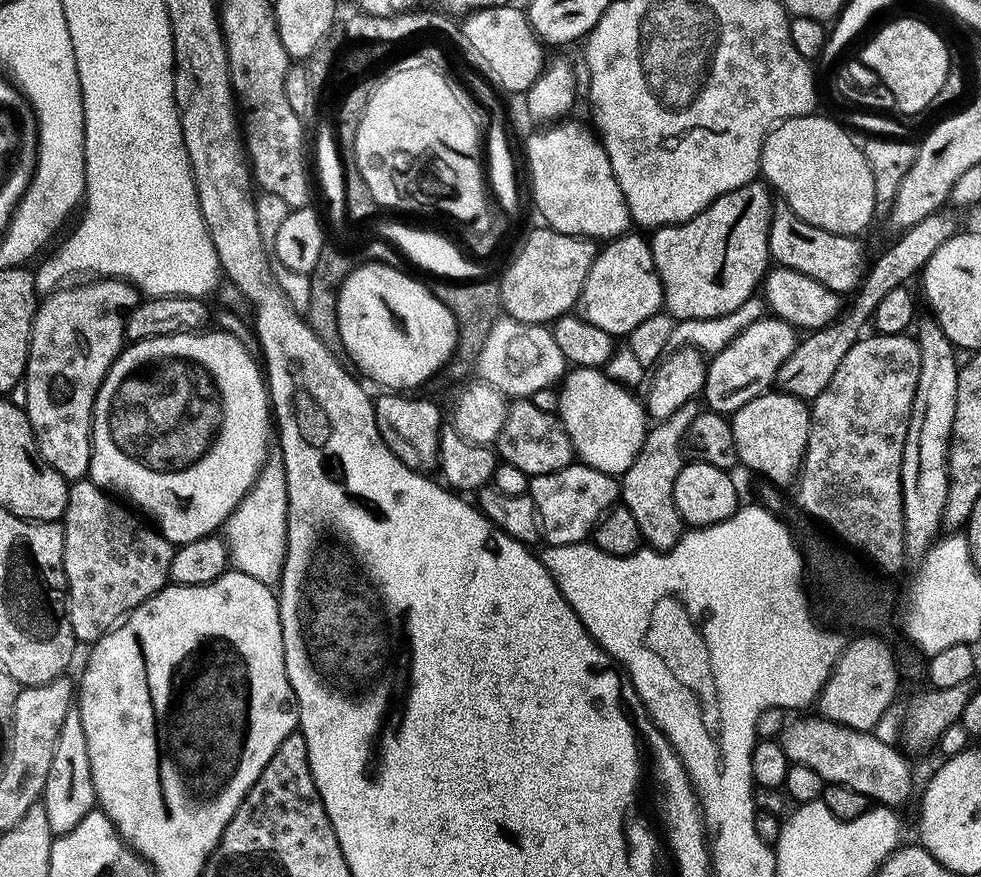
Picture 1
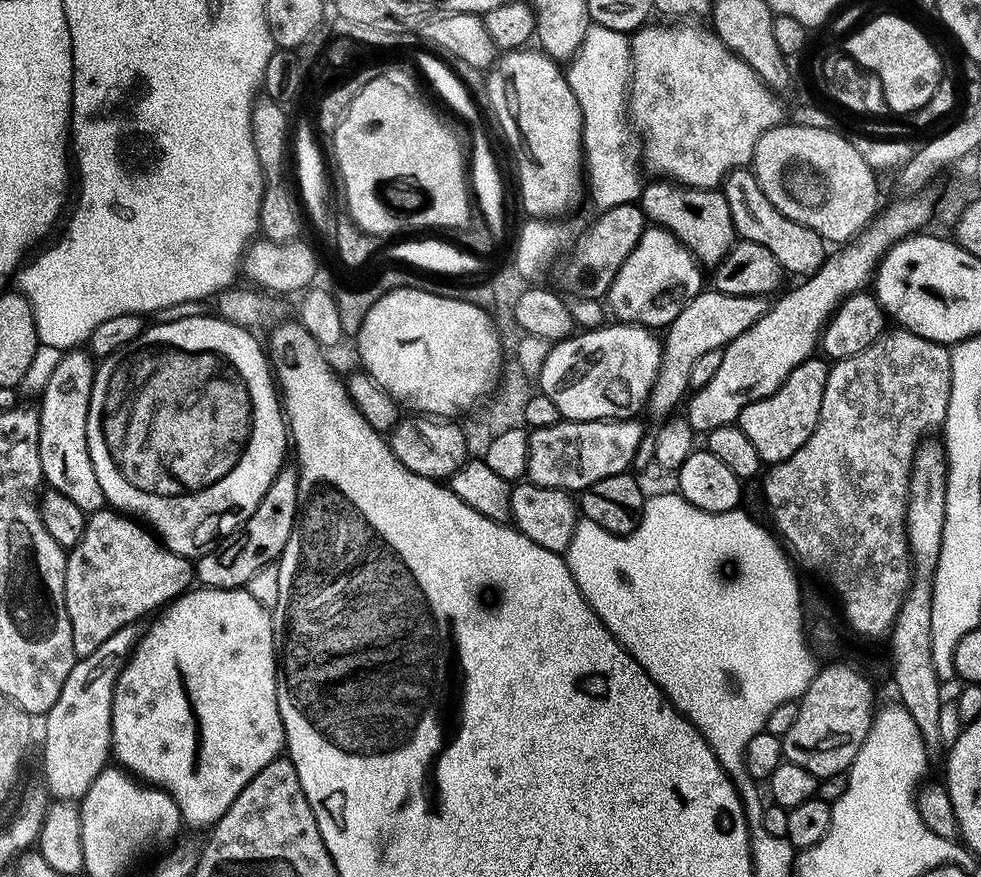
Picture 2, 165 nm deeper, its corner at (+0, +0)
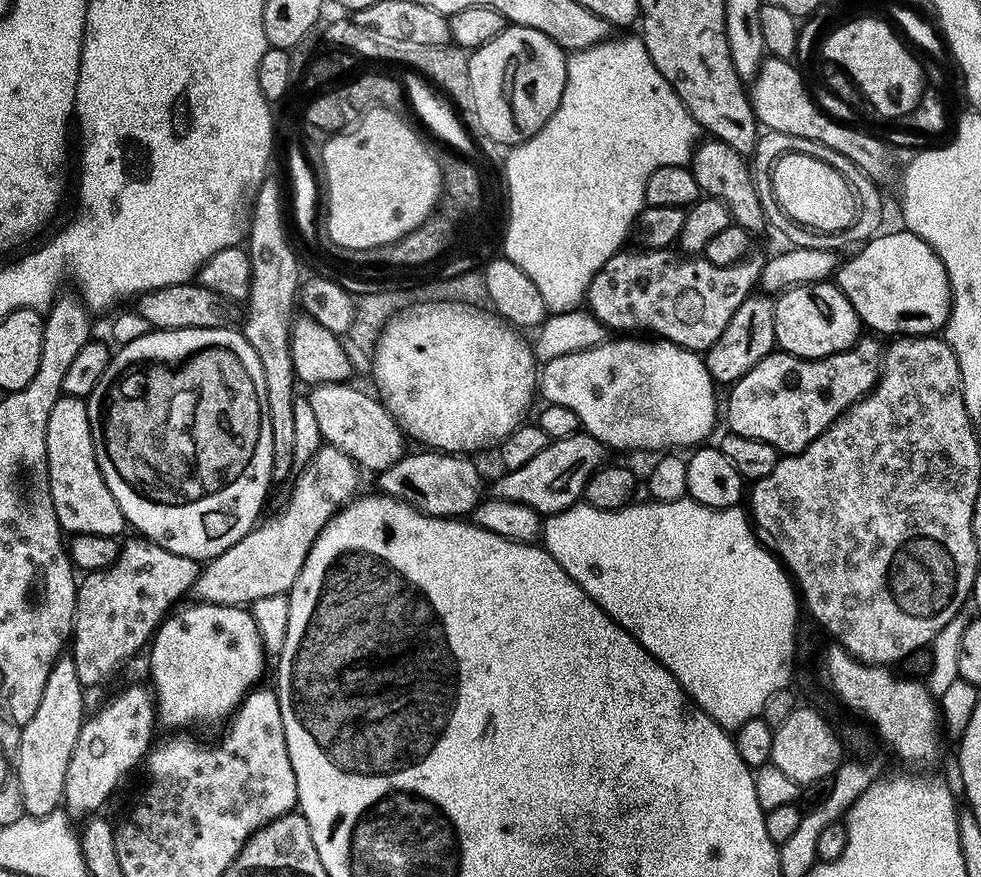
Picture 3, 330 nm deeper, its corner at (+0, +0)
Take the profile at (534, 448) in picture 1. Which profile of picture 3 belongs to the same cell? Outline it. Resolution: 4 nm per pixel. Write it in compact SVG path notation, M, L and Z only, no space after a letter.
M587 434L551 441L535 458L530 458L526 466L507 469L503 473L505 476L498 477L496 485L493 488L491 485L491 495L498 500L526 504L539 512L541 517L551 518L557 512L565 512L583 497L586 482L602 467L600 452L602 445Z

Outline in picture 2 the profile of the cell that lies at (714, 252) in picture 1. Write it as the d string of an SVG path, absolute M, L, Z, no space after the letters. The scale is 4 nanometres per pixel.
M652 178L649 181L649 184L647 181L641 187L638 201L644 211L645 221L674 233L701 265L716 266L720 263L738 240L730 218L730 206L726 206L723 191L686 188L674 180L663 178Z

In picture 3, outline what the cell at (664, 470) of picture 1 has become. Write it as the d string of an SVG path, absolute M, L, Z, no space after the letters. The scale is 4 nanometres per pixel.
M753 294L742 302L742 306L738 306L738 310L734 310L734 318L730 318L726 330L722 330L718 342L708 349L703 361L717 385L731 386L739 382L751 368L758 366L762 358L772 355L775 348L773 301Z

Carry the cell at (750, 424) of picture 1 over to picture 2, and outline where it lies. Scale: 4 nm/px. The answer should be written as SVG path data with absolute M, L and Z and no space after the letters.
M813 358L802 362L792 373L770 394L761 400L755 400L740 412L740 429L754 442L754 450L758 450L761 461L771 466L789 460L814 434L818 426L818 418L822 410L822 394L826 390L826 378L829 365L823 359Z

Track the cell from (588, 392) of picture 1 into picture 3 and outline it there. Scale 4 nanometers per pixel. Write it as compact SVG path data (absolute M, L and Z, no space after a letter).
M608 338L596 347L588 348L583 352L572 352L565 356L555 357L543 365L538 376L538 392L541 397L545 396L543 399L547 403L566 406L574 410L587 435L593 436L605 449L621 448L624 452L636 452L639 448L645 448L648 452L660 454L665 450L684 450L680 448L691 449L693 446L703 445L707 441L704 439L711 434L712 427L716 424L716 391L718 391L717 385L708 373L708 367L697 353L688 348L679 348L678 345L671 344L669 340L659 338Z

